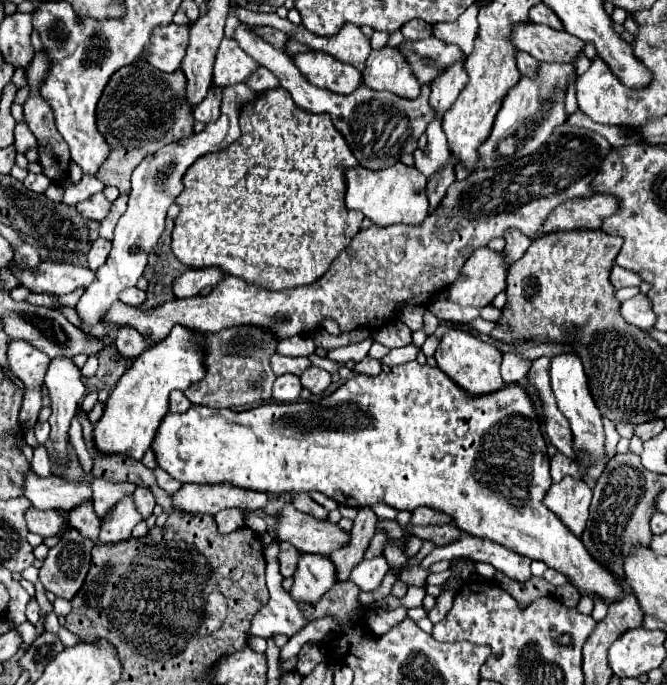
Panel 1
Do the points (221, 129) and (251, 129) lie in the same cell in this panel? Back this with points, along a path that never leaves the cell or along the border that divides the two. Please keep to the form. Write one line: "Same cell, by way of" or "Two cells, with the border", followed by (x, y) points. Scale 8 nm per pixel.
Two cells, with the border (187, 172), (188, 168), (196, 160), (202, 158), (202, 156), (221, 152), (225, 147), (240, 139), (240, 116), (250, 104), (256, 103), (260, 94)

